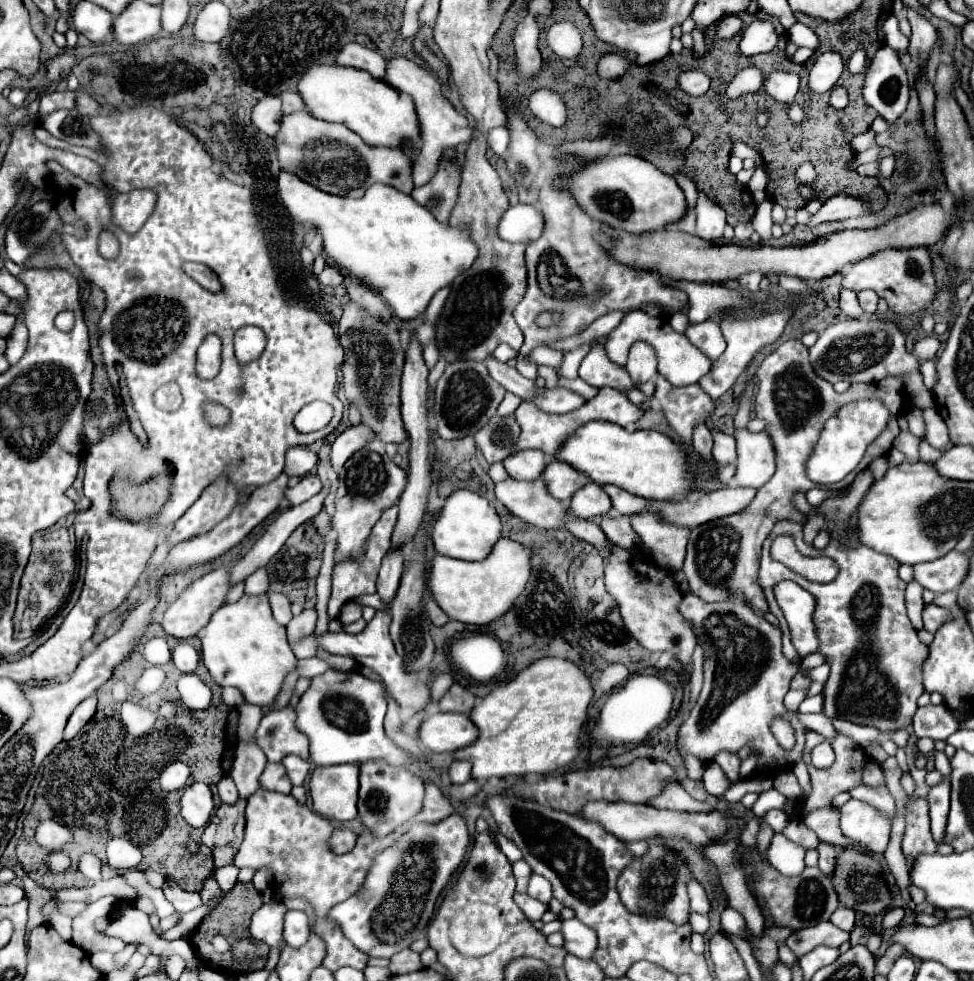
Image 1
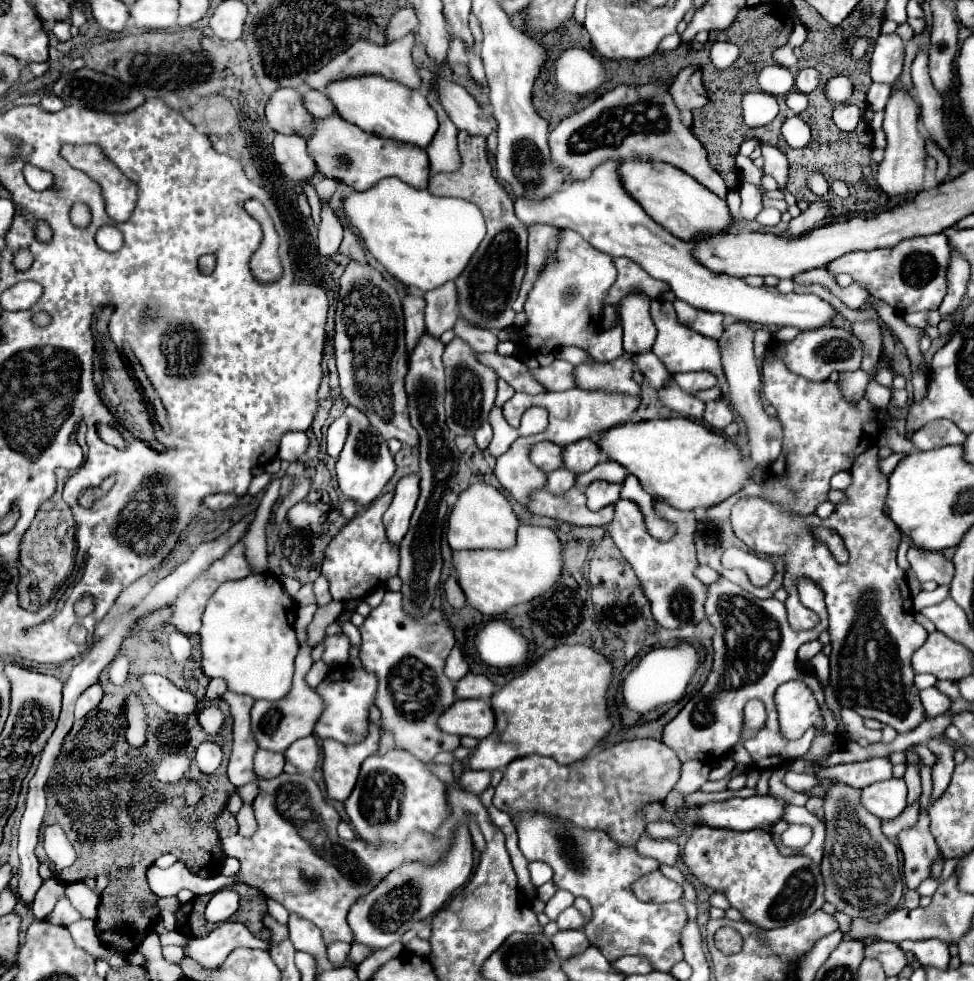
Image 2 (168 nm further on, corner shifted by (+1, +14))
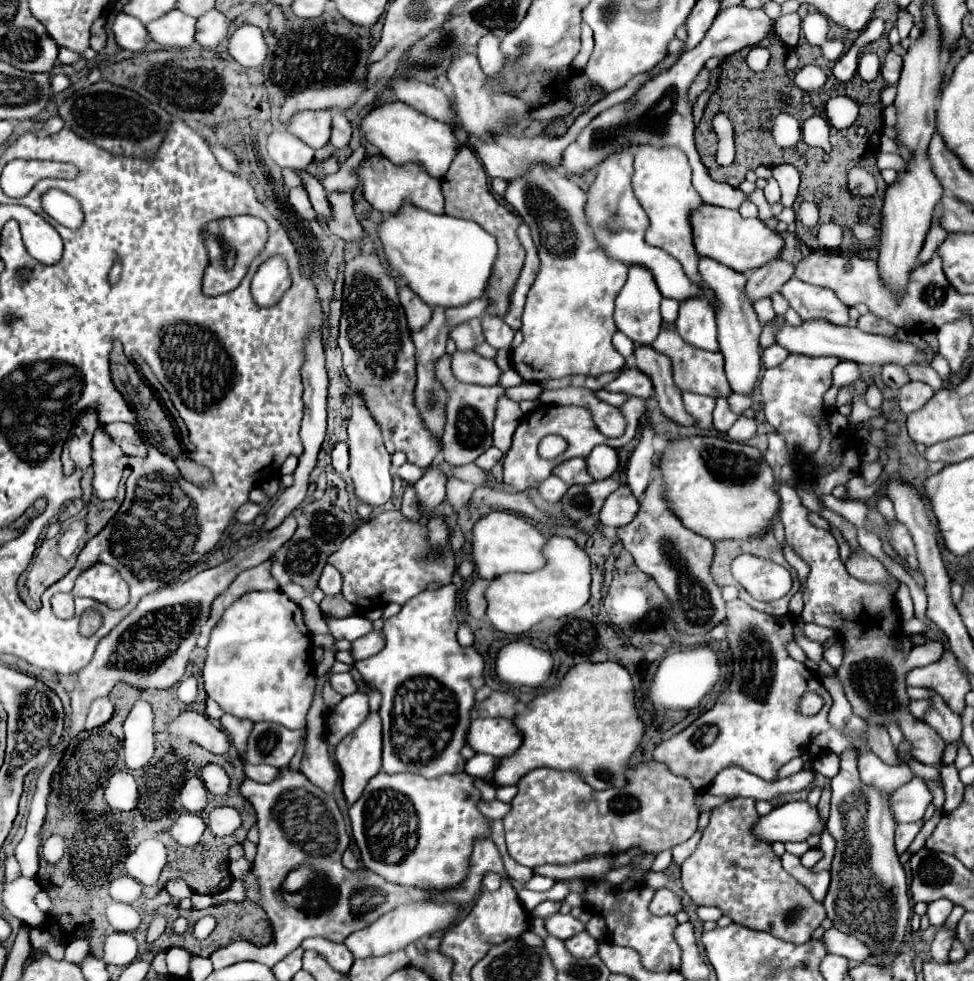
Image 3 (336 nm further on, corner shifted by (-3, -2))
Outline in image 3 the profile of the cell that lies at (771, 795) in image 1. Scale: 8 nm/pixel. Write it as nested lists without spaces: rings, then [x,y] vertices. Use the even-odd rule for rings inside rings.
[[[733,798],[713,808],[711,822],[697,850],[681,866],[683,890],[695,904],[717,906],[741,926],[769,932],[793,944],[803,944],[825,918],[825,908],[813,900],[805,886],[783,870],[781,858],[771,850],[771,844],[755,836],[753,828],[759,818],[755,800],[751,798]]]

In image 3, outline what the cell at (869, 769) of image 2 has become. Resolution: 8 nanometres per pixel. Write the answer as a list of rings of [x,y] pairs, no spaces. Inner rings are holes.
[[[859,752],[857,762],[861,780],[879,790],[897,790],[913,778],[913,770],[909,766],[883,764],[883,760],[879,760],[873,752]]]

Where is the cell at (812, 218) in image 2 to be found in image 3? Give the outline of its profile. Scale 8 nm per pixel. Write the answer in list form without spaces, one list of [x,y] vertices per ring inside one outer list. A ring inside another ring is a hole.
[[[783,258],[753,270],[747,280],[747,298],[751,300],[751,304],[761,298],[769,298],[773,292],[781,290],[781,286],[793,276],[793,272],[793,264]]]

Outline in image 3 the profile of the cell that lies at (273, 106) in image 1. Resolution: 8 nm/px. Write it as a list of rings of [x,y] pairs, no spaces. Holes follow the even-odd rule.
[[[305,110],[291,118],[287,132],[299,136],[311,148],[323,148],[331,136],[331,110]]]

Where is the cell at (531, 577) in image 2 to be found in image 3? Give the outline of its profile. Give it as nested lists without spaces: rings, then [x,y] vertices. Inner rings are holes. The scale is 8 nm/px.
[[[553,536],[545,546],[547,566],[531,574],[503,574],[491,580],[487,598],[487,618],[505,634],[527,634],[545,618],[563,618],[583,608],[591,598],[591,560],[575,540]]]

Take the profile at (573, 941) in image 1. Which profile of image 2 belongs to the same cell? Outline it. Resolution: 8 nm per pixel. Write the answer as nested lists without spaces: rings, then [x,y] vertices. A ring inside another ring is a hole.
[[[569,906],[567,910],[563,910],[559,914],[557,926],[559,926],[559,930],[581,930],[585,926],[585,916],[577,908]]]

